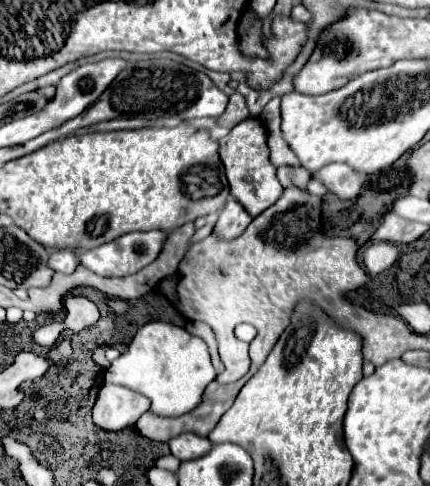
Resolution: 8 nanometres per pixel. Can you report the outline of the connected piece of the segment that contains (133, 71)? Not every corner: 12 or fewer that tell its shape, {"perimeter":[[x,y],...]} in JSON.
{"perimeter":[[132,54],[66,136],[114,118],[218,118],[228,96],[186,64]]}

